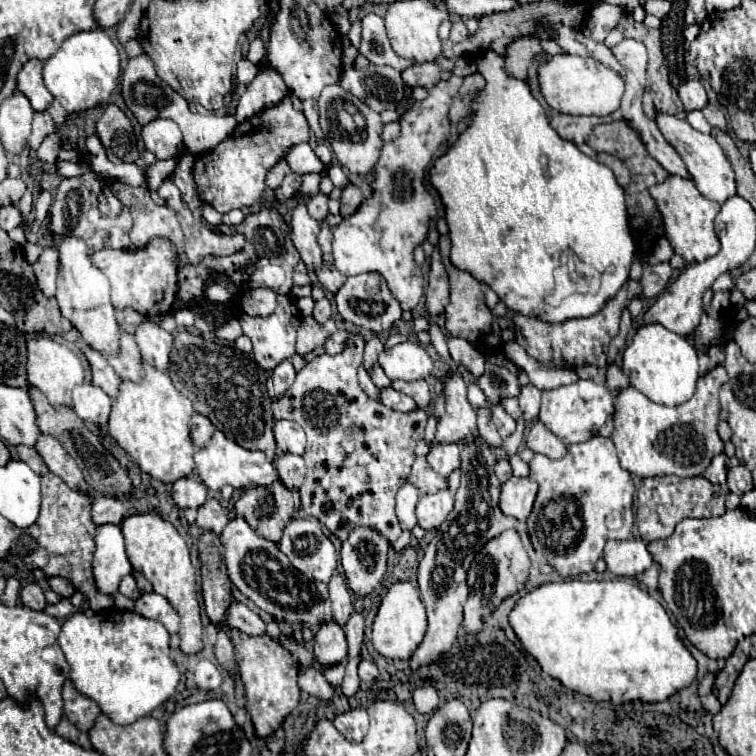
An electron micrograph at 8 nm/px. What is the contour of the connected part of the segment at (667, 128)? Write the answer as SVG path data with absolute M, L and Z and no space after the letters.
M659 111L655 115L655 123L657 123L659 131L663 133L663 137L681 155L681 159L683 159L695 187L699 189L699 193L703 197L707 197L711 201L717 201L717 203L723 203L723 201L727 201L729 197L735 195L735 175L733 175L733 169L731 169L731 163L725 157L719 143L711 135L699 133L687 121L681 121L681 119L673 117L673 115L665 115L665 113L659 113Z

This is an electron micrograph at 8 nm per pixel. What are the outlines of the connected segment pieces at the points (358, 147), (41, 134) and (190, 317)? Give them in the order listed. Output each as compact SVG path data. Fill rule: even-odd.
M327 85L319 97L319 121L325 133L325 139L331 143L339 163L351 173L367 175L377 163L383 147L381 117L373 109L369 109L361 99L341 89L341 85Z
M47 111L35 113L35 117L33 117L33 133L31 133L31 137L29 137L29 147L37 151L39 145L41 145L41 141L43 141L47 135L51 135L53 131L55 131L55 125L53 125L49 113L47 113Z
M181 309L173 317L175 317L175 321L177 321L179 327L191 327L193 321L195 321L195 313L191 309Z

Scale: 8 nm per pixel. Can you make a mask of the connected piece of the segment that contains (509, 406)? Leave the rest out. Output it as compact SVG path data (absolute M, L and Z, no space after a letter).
M501 397L499 405L501 405L513 419L519 419L521 411L519 411L519 405L517 405L517 399L515 399L515 397Z

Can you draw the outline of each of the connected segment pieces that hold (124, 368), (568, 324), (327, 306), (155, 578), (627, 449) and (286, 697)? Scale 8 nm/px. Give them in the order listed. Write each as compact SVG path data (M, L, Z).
M123 333L121 335L121 353L107 357L107 361L121 379L141 381L141 377L143 377L143 357L137 349L133 335Z
M629 279L619 289L619 293L605 303L605 307L597 315L587 317L587 319L569 319L565 323L551 325L551 323L545 323L537 317L525 317L525 315L515 313L515 311L509 311L509 317L523 337L525 351L533 359L537 359L541 365L557 367L557 369L577 369L577 367L585 367L585 365L605 367L607 365L607 355L603 353L603 345L609 343L619 333L621 311L635 297L641 299L641 283Z
M327 297L319 299L315 303L315 311L313 311L313 317L319 321L319 323L325 323L329 317L331 317L331 303Z
M141 513L141 515L131 515L121 523L121 531L125 535L125 547L127 547L127 557L137 573L141 573L151 585L153 591L167 597L169 603L177 609L181 615L181 651L185 653L197 653L201 651L201 609L197 601L197 589L195 589L195 569L189 559L189 547L185 539L179 535L179 531L165 519L153 513Z
M717 365L707 375L699 377L695 395L675 407L649 401L635 387L627 387L615 399L615 429L611 441L617 449L619 463L625 471L637 477L697 477L717 453L723 453L723 441L717 435L719 423L719 389L727 381L723 365Z
M231 629L229 637L235 647L235 661L239 667L239 675L245 683L247 705L255 727L255 735L269 737L273 731L277 731L283 725L283 719L299 703L299 693L301 693L297 685L299 665L295 663L291 653L283 649L279 641L273 641L269 635L251 637L247 633L241 633L239 629Z

